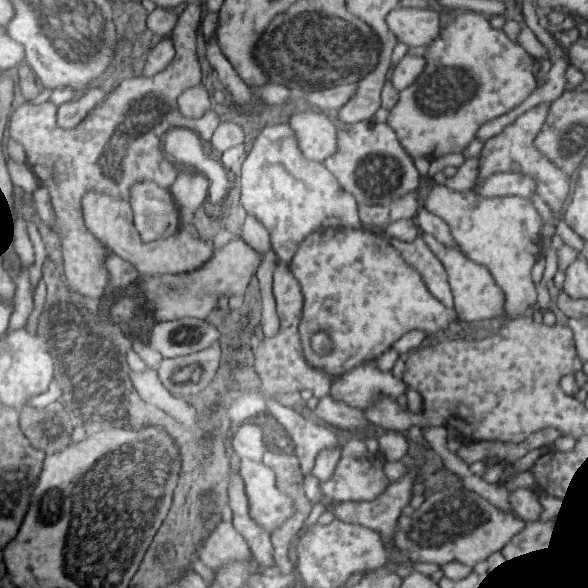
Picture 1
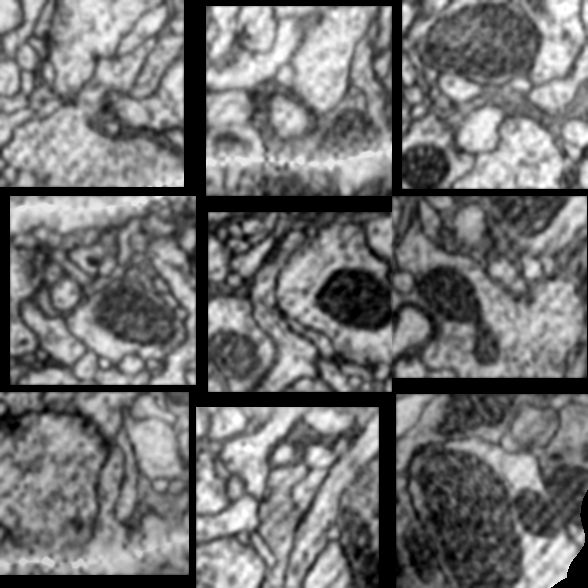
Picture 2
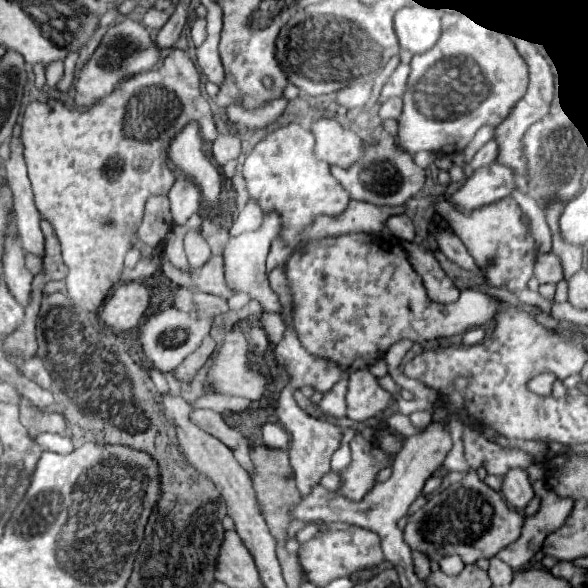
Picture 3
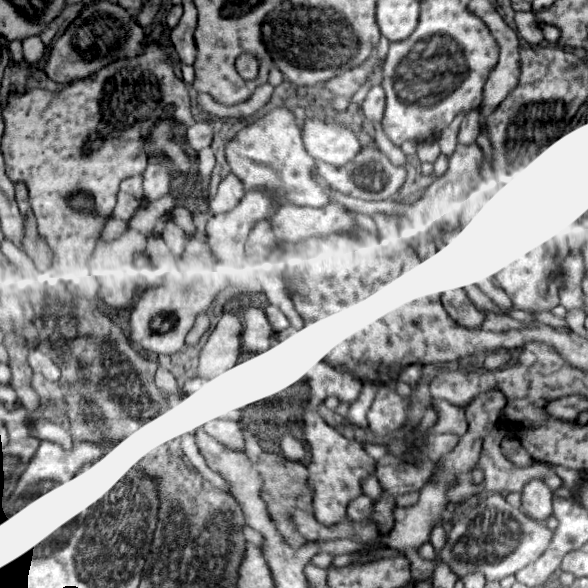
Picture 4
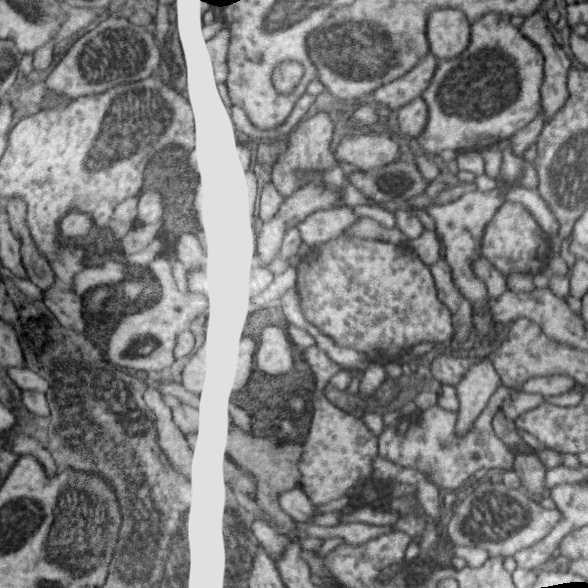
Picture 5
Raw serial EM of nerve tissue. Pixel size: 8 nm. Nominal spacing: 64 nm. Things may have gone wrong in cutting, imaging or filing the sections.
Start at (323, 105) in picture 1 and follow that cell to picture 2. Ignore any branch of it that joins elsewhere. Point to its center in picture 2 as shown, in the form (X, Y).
(456, 86)

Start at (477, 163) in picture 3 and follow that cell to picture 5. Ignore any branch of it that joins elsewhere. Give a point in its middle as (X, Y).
(522, 141)

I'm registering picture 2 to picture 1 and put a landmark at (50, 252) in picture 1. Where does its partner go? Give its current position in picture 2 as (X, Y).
(362, 60)

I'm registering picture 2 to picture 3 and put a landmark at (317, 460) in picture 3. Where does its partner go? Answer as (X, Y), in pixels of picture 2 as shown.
(245, 475)

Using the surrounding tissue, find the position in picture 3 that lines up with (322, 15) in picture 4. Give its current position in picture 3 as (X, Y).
(342, 27)

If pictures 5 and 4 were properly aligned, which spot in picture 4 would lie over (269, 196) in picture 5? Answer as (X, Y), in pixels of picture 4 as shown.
(231, 181)

